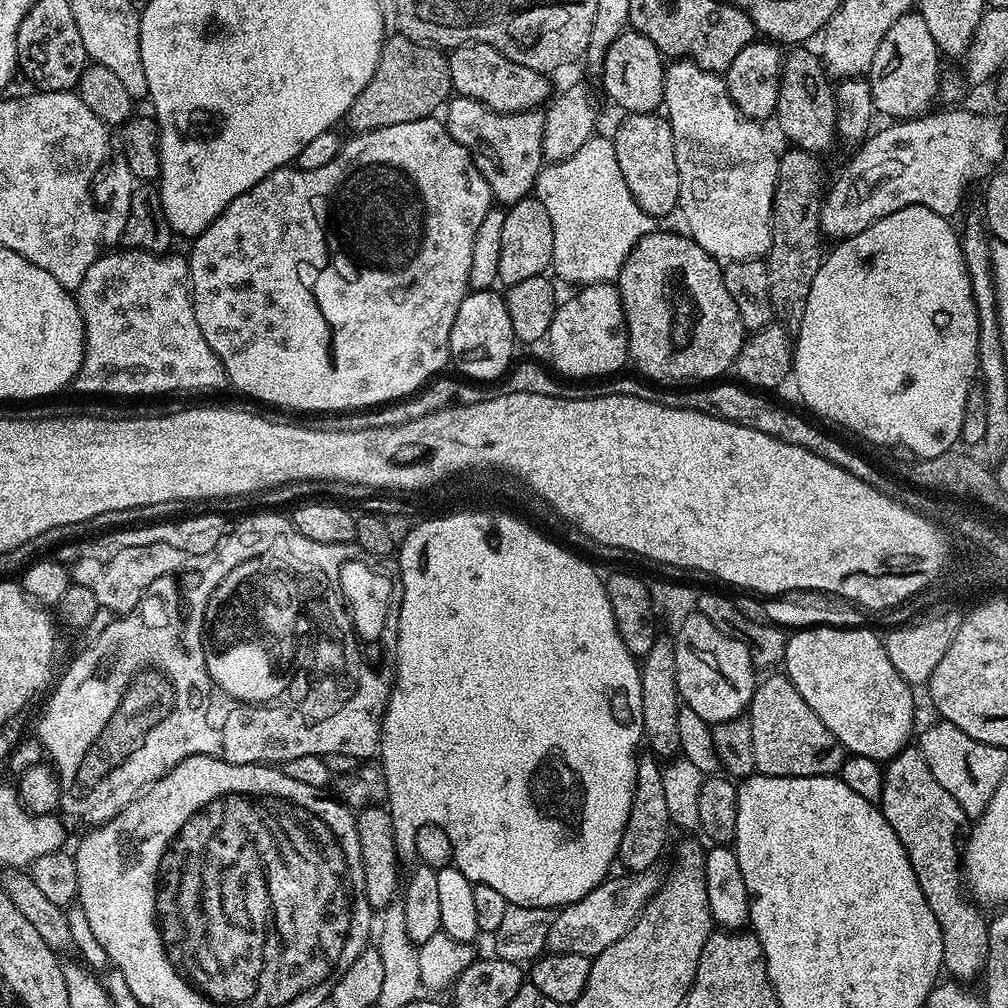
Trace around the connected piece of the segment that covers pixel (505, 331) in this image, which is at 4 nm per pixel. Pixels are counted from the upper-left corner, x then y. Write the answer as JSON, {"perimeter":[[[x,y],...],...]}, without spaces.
{"perimeter":[[[496,290],[469,291],[462,306],[458,306],[458,314],[454,314],[454,326],[450,326],[448,355],[454,368],[456,364],[461,372],[457,373],[472,382],[503,377],[513,367],[512,351],[515,348],[518,348],[518,341],[510,326],[503,295]]]}

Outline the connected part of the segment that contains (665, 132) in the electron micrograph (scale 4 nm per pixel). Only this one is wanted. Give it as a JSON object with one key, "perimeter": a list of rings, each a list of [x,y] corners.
{"perimeter":[[[630,112],[616,128],[616,136],[611,137],[614,154],[618,154],[618,166],[622,169],[622,178],[630,186],[630,194],[646,214],[654,218],[668,216],[677,211],[680,202],[680,183],[678,182],[678,162],[674,162],[674,134],[670,122],[656,112]]]}

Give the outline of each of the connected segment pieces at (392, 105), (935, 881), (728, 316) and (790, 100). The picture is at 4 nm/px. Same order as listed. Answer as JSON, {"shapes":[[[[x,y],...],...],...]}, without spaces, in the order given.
{"shapes":[[[[399,32],[385,39],[379,54],[378,66],[375,67],[370,82],[363,87],[358,98],[351,104],[344,122],[352,129],[350,131],[359,134],[372,129],[381,129],[382,126],[394,126],[403,122],[429,119],[434,113],[437,113],[434,111],[438,107],[441,109],[448,102],[452,89],[447,55],[435,45],[411,40],[404,33]]],[[[919,747],[903,748],[894,759],[883,765],[884,781],[878,807],[890,822],[898,842],[910,858],[914,878],[926,894],[926,906],[934,910],[938,926],[942,930],[943,971],[953,981],[972,982],[983,973],[986,966],[986,945],[988,942],[988,920],[981,909],[970,899],[964,883],[962,867],[962,845],[966,840],[966,829],[970,817],[950,798],[950,793],[930,774],[926,758]]],[[[657,230],[642,237],[622,266],[618,287],[628,327],[628,354],[641,377],[652,382],[712,382],[735,365],[746,339],[738,306],[726,290],[721,261],[702,250],[691,236]]],[[[796,46],[792,53],[784,56],[784,69],[780,71],[780,89],[774,123],[780,127],[780,132],[789,141],[789,145],[802,149],[804,152],[824,154],[833,143],[837,143],[836,135],[836,93],[830,83],[830,77],[824,67],[823,59],[815,51],[807,52],[807,47]]]]}

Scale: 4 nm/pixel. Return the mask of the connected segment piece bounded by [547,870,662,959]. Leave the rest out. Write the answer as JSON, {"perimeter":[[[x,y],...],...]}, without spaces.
{"perimeter":[[[657,871],[625,873],[624,876],[607,877],[590,894],[574,904],[565,905],[557,911],[549,930],[547,949],[551,953],[580,954],[593,959],[607,946],[625,934],[635,924],[641,910],[653,899],[662,883]]]}

